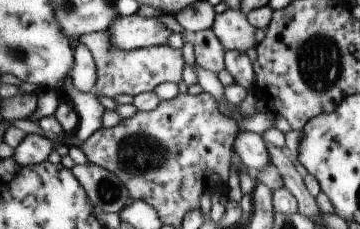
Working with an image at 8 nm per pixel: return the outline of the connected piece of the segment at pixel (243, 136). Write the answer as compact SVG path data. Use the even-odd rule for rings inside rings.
M241 130L234 141L234 151L252 173L258 173L270 165L271 155L263 134Z

